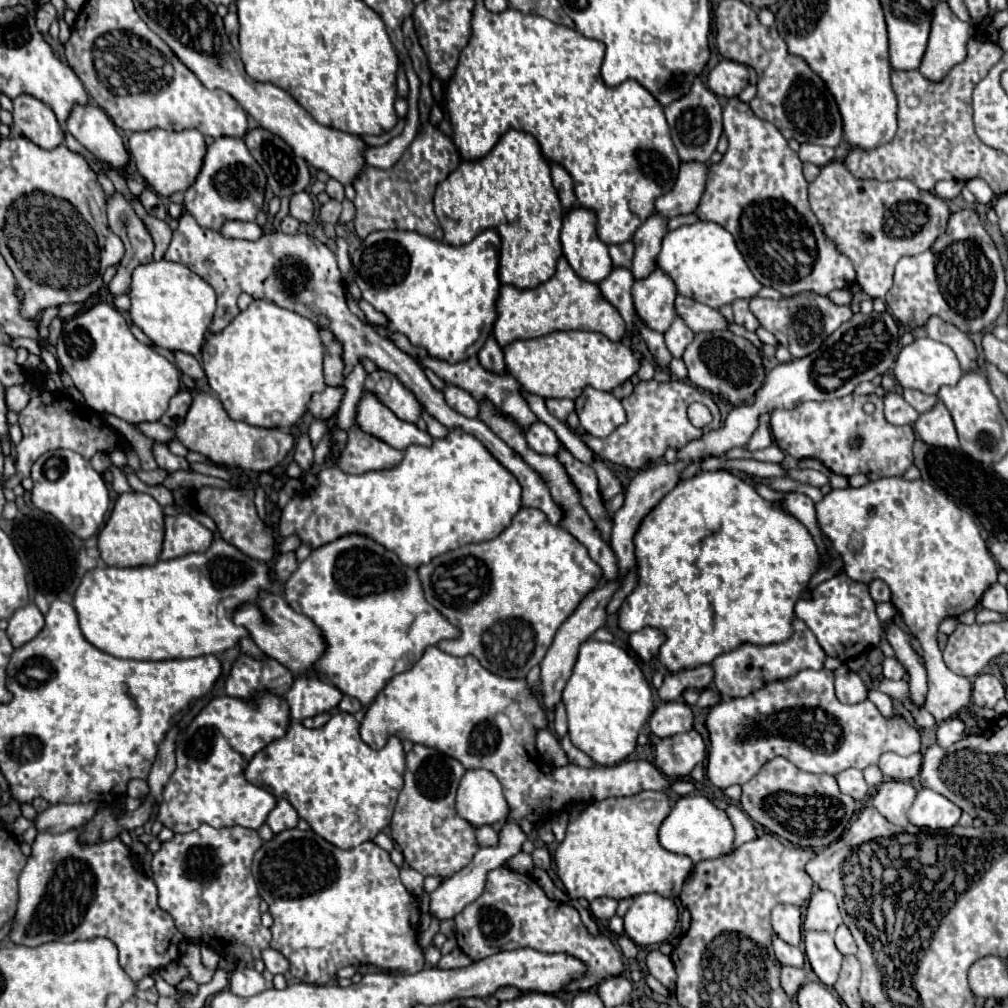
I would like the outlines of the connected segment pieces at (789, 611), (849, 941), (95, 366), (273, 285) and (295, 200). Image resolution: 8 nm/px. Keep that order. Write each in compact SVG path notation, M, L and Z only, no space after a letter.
M722 470L700 472L690 480L678 482L678 486L670 494L666 494L662 502L642 520L634 542L636 542L636 562L638 562L638 586L620 606L620 628L626 632L638 632L644 626L662 630L666 634L666 642L660 648L660 662L662 666L666 666L668 672L680 672L684 668L698 668L702 664L710 664L716 656L724 652L732 652L746 642L754 646L766 646L766 644L778 644L778 642L788 640L794 634L792 630L794 604L798 602L798 598L812 596L808 590L808 582L822 568L822 558L820 558L814 538L810 536L810 532L806 530L802 522L798 522L792 514L784 510L780 500L776 502L764 500L748 482Z
M840 924L836 934L834 934L834 942L836 942L836 948L842 952L842 954L856 954L856 944L854 944L854 938L850 934L850 930Z
M98 302L64 322L56 344L60 366L72 376L86 404L100 414L114 414L130 424L158 422L170 398L180 390L180 372L172 362L140 344L124 316Z
M184 212L178 222L180 224L174 230L174 238L172 238L164 258L170 262L184 264L186 268L190 268L192 272L202 276L214 288L214 292L218 296L218 306L216 306L216 314L214 314L214 322L210 326L210 332L224 330L236 318L236 314L238 314L236 298L242 292L248 292L252 298L270 300L282 308L294 310L294 312L310 318L314 324L318 324L322 328L330 328L336 336L336 340L340 340L344 346L344 364L346 364L344 374L350 374L350 370L358 364L360 356L366 356L372 362L376 362L378 368L396 374L400 378L400 382L416 394L416 398L424 404L424 410L430 416L434 416L446 428L460 426L466 432L478 436L478 440L482 440L482 444L486 444L486 448L494 454L494 458L518 478L518 482L522 486L522 506L538 508L548 516L548 520L552 524L556 524L556 526L560 524L564 510L552 500L548 484L542 480L542 476L534 468L530 468L522 460L522 456L516 450L512 450L502 438L498 438L480 418L466 418L466 416L454 412L444 402L444 394L428 382L424 370L418 368L418 364L410 356L406 356L404 352L398 352L398 348L394 348L394 344L390 344L388 338L382 338L374 330L374 326L364 324L356 314L352 314L348 310L344 280L342 280L340 270L338 270L336 256L328 246L324 248L320 242L316 242L308 234L290 236L290 234L284 234L280 230L278 232L266 232L254 242L232 240L232 238L224 238L216 230L202 228L196 222L196 218L188 212Z
M298 192L290 200L290 216L300 222L310 222L314 218L314 204L308 192Z

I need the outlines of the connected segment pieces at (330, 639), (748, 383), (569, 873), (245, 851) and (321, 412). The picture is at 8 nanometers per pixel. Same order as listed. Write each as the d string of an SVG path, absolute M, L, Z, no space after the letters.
M346 534L312 550L312 554L288 578L286 602L322 628L328 648L314 666L318 674L332 682L342 694L354 696L362 704L370 704L392 676L412 668L428 646L460 636L460 630L426 602L416 568L406 566L394 552L364 534Z
M714 330L714 332L700 332L688 344L682 360L688 368L688 378L694 386L704 388L712 394L718 394L722 402L738 404L750 398L764 382L764 364L760 350L754 348L748 340L734 336L730 330Z
M640 792L630 798L594 802L576 820L570 820L566 838L554 854L568 896L586 898L588 902L602 896L622 900L644 892L678 898L694 862L688 856L668 852L658 842L658 830L670 808L666 792Z
M208 824L162 842L152 858L158 906L174 918L188 940L244 962L260 958L260 952L270 946L270 930L260 922L260 896L250 874L250 862L260 846L262 838L256 830L242 826L216 830Z
M326 388L324 392L318 392L312 396L312 400L308 402L308 414L314 420L328 420L338 408L340 402L344 398L344 388Z

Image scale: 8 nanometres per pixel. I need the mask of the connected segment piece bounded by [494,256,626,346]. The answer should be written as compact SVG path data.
M564 256L558 258L556 274L536 286L520 290L504 284L498 298L498 320L494 324L494 338L500 346L506 346L518 338L538 338L556 330L592 330L604 334L612 342L620 342L626 334L626 324L620 312L602 296L598 284L582 280L568 264Z

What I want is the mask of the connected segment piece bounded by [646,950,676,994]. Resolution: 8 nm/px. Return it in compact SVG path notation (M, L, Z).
M652 950L652 952L648 952L648 956L646 956L646 968L648 968L648 972L650 972L654 978L658 978L658 980L674 994L676 972L674 972L674 966L672 966L670 956L664 956L662 952Z

